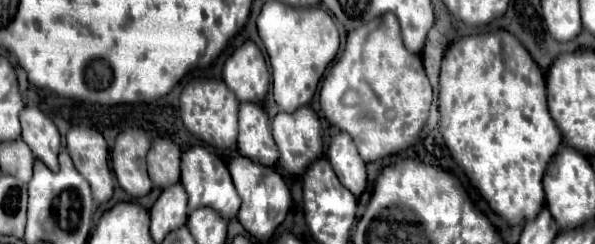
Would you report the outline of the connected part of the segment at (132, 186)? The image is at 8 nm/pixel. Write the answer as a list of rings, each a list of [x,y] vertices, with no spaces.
[[[129,128],[115,138],[111,150],[111,166],[119,180],[119,186],[133,198],[145,196],[151,190],[151,182],[145,170],[145,154],[149,150],[149,138],[143,128]]]

